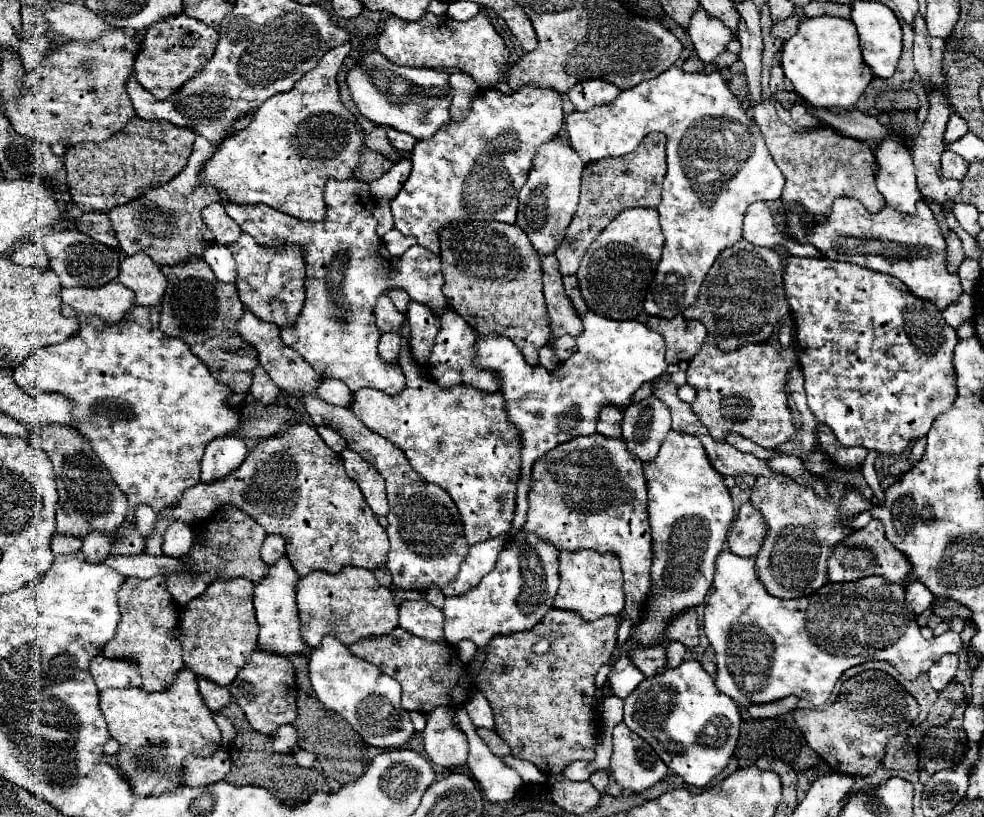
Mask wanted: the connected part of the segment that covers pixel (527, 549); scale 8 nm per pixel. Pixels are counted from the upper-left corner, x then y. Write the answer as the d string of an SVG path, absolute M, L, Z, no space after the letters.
M518 531L498 555L496 567L484 575L476 587L458 597L446 597L442 607L444 637L448 643L460 643L462 639L474 641L478 653L471 660L472 673L480 670L492 637L530 631L542 621L546 611L554 607L554 597L560 583L558 555L560 551L554 547L554 543L546 543L530 531Z

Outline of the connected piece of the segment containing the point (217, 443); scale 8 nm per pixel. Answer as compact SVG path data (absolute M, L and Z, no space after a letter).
M228 435L212 439L206 445L200 479L204 483L210 483L212 479L228 475L228 471L234 471L244 461L244 455L248 455L248 447L242 439Z

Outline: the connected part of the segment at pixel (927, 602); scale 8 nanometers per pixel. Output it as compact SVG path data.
M910 583L906 587L906 603L914 609L916 615L920 615L922 611L926 611L932 605L932 601L934 601L934 597L932 597L932 593L924 585Z

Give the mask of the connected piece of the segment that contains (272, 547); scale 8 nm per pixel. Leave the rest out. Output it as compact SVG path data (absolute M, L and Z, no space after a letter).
M268 535L262 543L262 549L260 549L260 557L266 565L272 565L276 563L276 559L280 559L284 555L284 537L280 535Z

